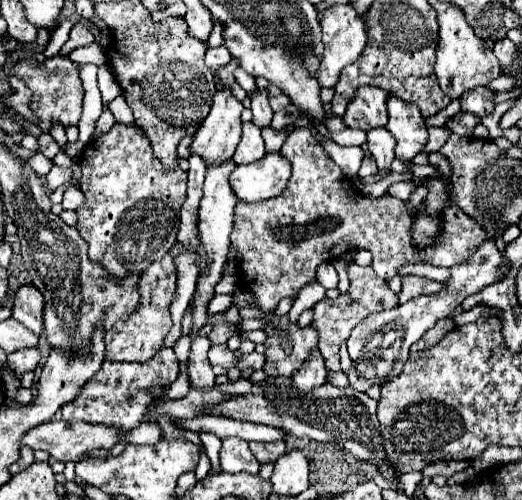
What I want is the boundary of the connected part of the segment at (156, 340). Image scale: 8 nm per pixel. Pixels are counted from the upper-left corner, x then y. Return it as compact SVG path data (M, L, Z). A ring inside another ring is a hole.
M175 242L175 246L171 248L171 254L167 254L167 258L153 262L143 272L141 282L139 282L141 302L139 302L135 314L131 314L131 318L127 322L117 322L113 326L113 330L105 334L105 348L107 348L105 358L107 360L113 360L113 362L147 362L157 354L157 350L163 348L163 338L167 336L167 330L171 330L169 306L171 306L171 298L175 298L175 282L177 282L175 254L181 254L183 250L187 250L187 248L179 242Z

